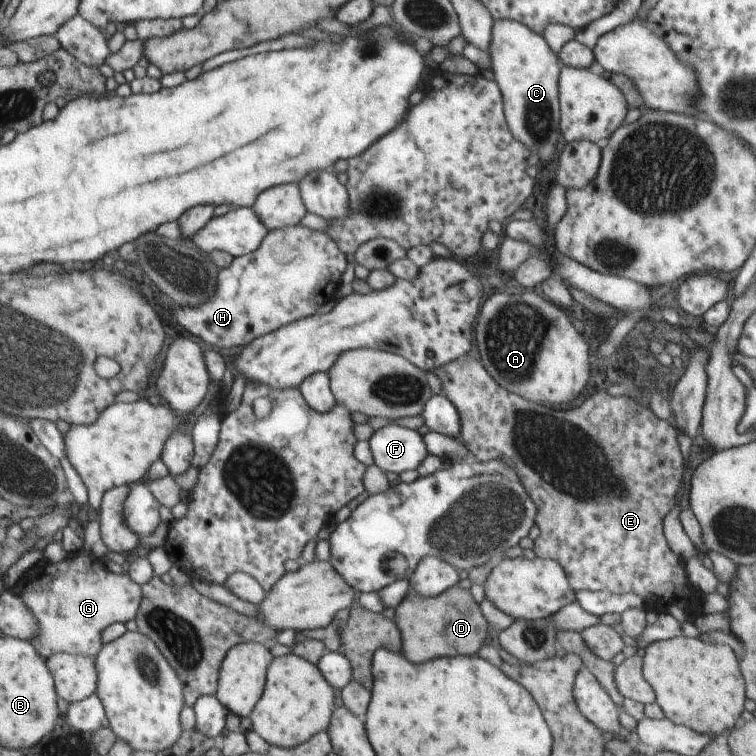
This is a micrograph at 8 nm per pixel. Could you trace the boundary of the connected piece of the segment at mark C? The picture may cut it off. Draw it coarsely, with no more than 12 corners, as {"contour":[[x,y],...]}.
{"contour":[[493,21],[489,70],[514,138],[559,156],[562,64],[540,33]]}

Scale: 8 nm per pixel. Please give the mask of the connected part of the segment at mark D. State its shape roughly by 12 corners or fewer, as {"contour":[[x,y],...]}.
{"contour":[[470,590],[395,608],[414,664],[477,654],[495,634]]}

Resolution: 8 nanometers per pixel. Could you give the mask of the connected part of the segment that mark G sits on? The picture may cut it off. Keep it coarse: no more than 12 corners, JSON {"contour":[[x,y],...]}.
{"contour":[[94,556],[35,565],[20,596],[46,655],[94,659],[141,586]]}

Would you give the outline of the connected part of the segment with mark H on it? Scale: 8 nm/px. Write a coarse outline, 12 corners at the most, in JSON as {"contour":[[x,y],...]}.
{"contour":[[301,224],[219,269],[215,294],[174,316],[242,348],[312,316],[345,254]]}

